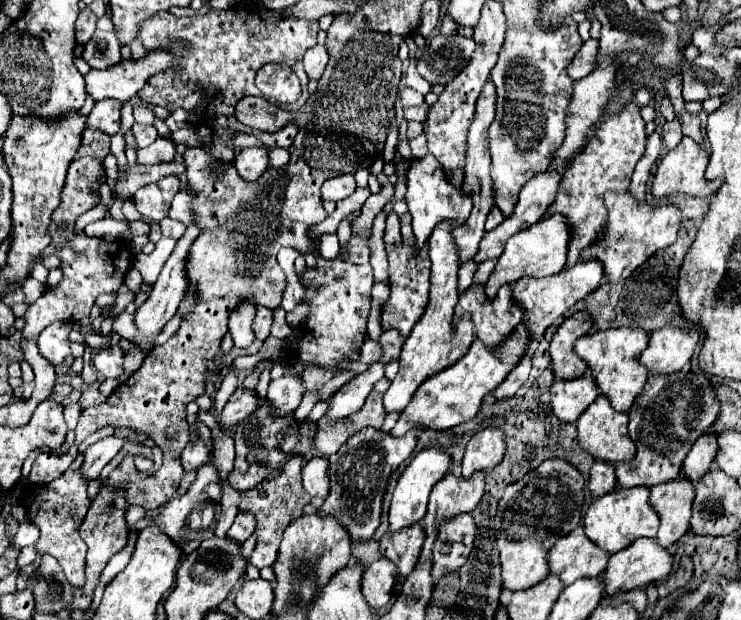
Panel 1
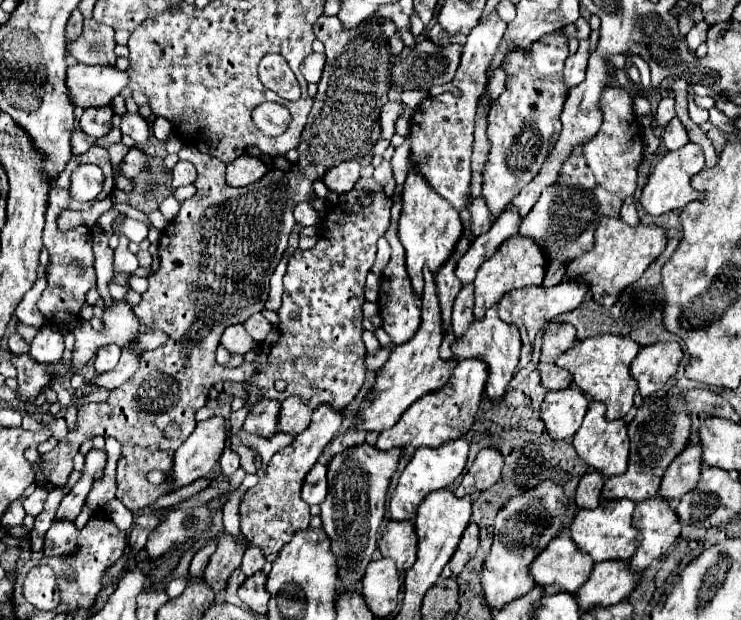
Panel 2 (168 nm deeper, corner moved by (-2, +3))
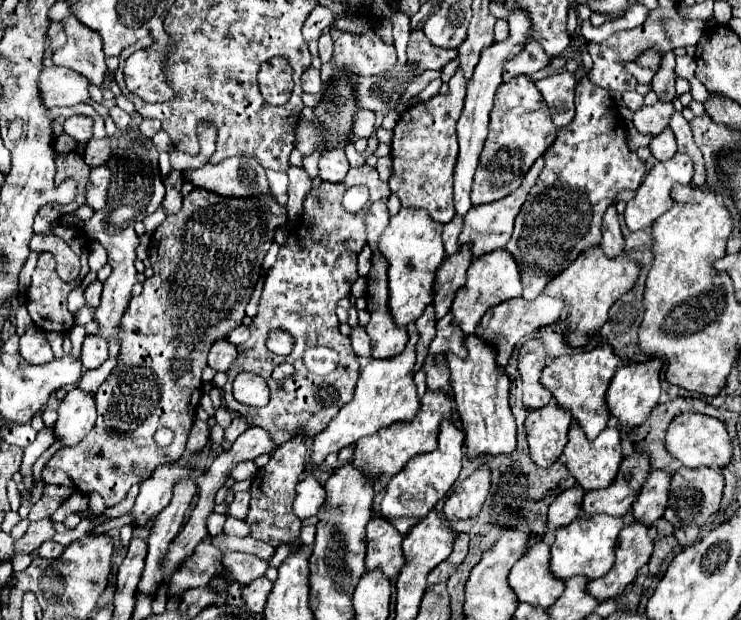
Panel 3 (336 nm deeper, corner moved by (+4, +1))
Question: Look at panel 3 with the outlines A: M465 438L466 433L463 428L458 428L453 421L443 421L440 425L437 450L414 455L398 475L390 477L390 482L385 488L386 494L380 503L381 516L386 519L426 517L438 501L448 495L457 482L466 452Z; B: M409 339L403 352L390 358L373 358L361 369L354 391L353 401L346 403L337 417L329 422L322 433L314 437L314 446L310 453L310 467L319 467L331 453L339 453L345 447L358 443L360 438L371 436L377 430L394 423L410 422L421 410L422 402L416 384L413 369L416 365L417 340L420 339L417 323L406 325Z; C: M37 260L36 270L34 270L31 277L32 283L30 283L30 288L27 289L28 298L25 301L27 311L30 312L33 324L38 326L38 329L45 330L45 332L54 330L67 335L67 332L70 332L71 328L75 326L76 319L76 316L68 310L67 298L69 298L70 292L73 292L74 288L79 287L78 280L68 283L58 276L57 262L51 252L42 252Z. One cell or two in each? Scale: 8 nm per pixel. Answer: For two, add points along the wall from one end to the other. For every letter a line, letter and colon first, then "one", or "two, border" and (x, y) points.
A: one
B: one
C: one

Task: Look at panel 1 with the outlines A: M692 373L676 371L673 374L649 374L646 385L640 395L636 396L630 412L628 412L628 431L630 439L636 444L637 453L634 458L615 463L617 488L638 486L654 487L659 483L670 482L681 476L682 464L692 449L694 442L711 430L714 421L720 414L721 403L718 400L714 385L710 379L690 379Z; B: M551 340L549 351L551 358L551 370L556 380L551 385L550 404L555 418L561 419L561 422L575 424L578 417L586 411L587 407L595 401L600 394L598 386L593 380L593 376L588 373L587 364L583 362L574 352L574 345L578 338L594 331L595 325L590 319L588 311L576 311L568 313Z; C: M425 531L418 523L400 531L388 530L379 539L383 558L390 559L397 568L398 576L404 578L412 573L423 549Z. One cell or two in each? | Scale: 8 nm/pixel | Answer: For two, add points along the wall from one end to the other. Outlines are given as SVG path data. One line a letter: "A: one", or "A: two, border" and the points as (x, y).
A: one
B: two, border (587, 373), (575, 378), (556, 379)
C: one

